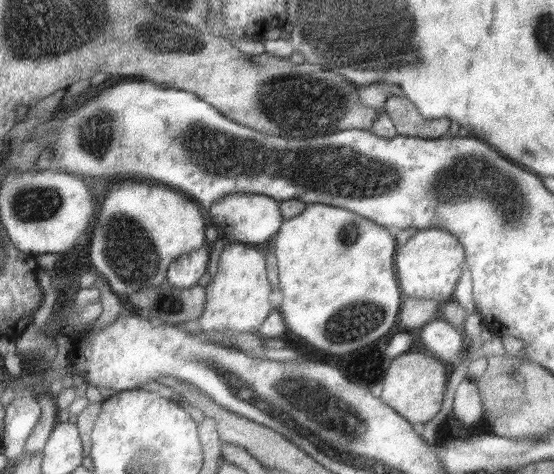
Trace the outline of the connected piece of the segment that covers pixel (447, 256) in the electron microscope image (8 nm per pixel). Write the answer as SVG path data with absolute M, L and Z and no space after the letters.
M447 229L419 230L410 237L399 249L397 256L405 298L447 300L458 287L459 276L465 269L465 251L458 237Z

